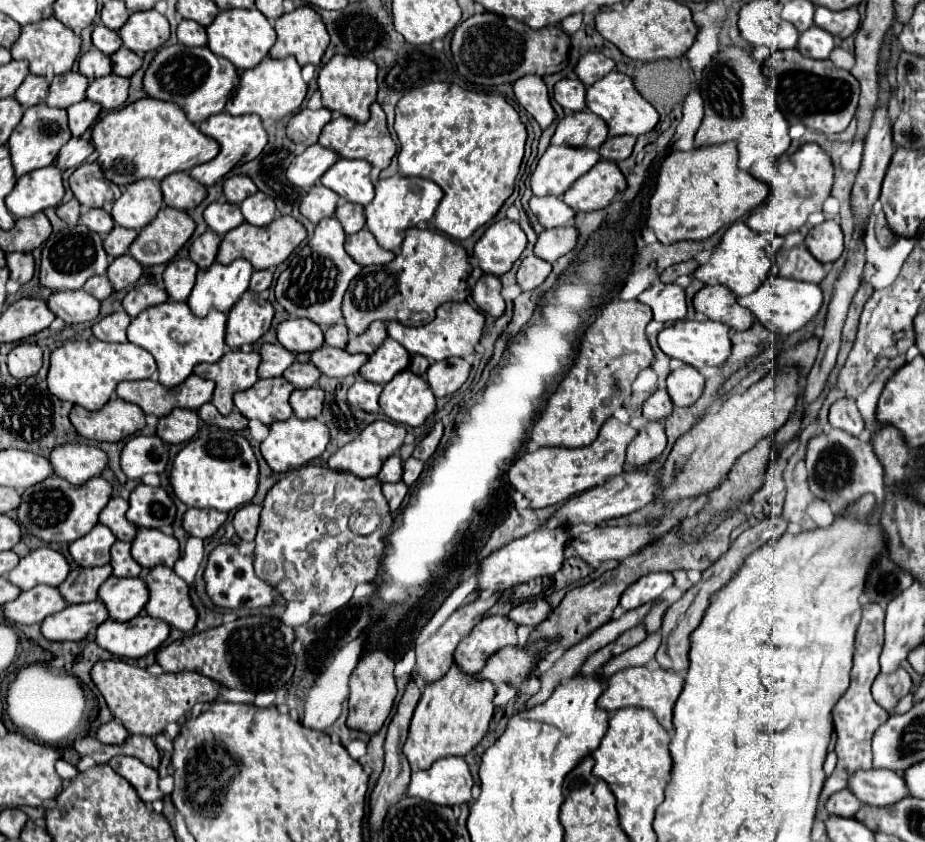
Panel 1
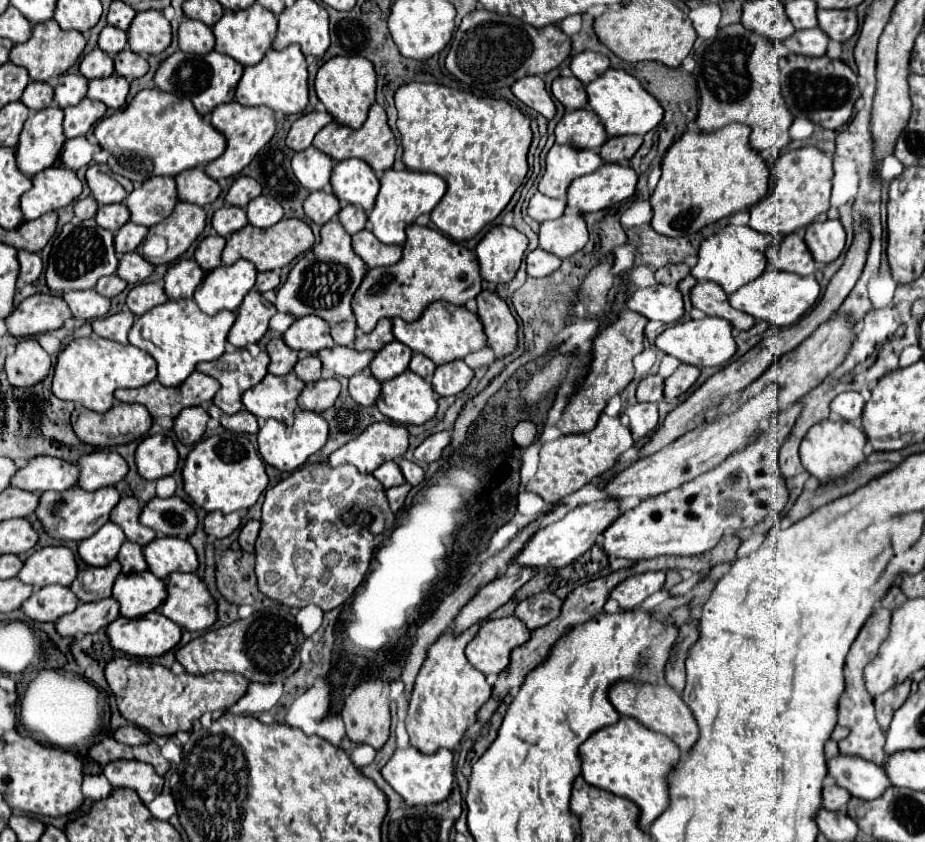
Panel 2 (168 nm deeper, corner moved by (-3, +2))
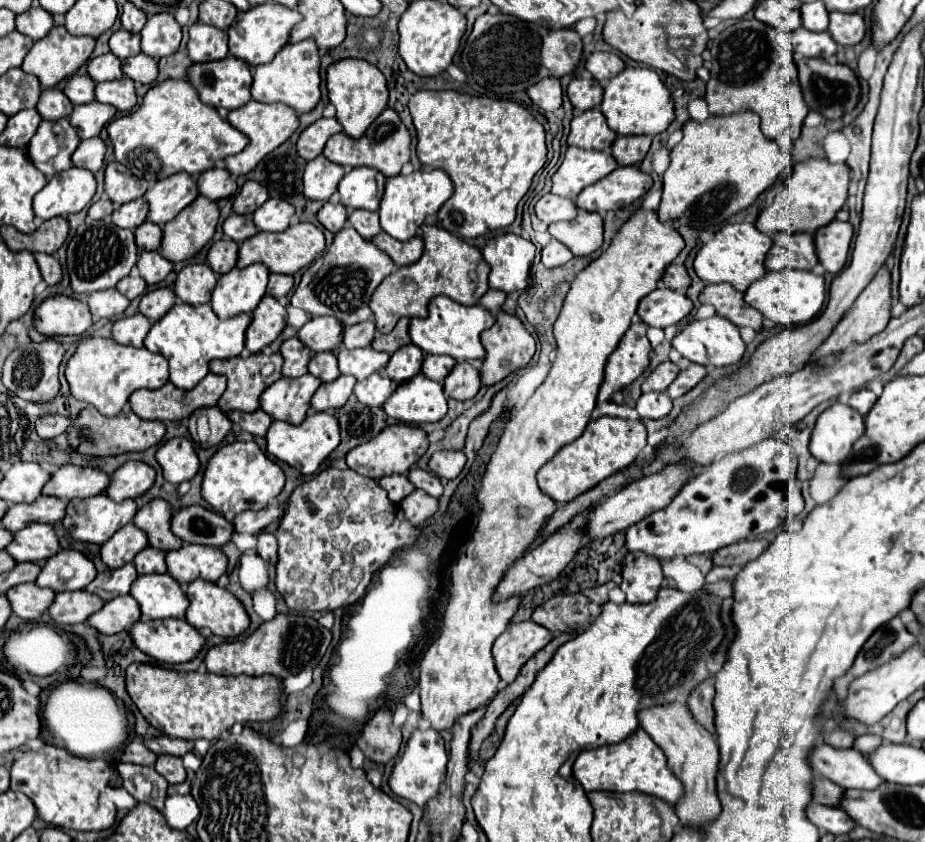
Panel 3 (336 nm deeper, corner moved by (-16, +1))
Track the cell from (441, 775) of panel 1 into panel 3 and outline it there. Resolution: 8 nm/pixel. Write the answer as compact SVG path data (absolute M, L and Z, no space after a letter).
M416 729L406 743L404 755L394 765L394 771L392 771L388 783L398 797L404 797L404 799L416 803L418 807L424 807L428 803L428 799L438 795L438 791L442 787L442 777L446 773L446 763L448 763L448 753L446 753L442 735L434 729L426 729L426 731Z

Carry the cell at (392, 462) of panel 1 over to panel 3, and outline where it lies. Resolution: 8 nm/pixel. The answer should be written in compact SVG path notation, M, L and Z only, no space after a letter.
M388 475L380 479L380 487L384 487L388 491L388 497L394 503L400 503L404 497L408 497L416 487L408 481L406 475Z

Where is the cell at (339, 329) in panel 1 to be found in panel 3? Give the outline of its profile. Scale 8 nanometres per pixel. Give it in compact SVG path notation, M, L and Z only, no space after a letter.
M364 321L352 327L344 329L344 347L346 349L356 349L356 347L368 347L374 339L376 325L374 321Z

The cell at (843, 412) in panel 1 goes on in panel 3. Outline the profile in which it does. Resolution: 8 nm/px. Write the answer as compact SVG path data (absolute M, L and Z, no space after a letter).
M860 389L860 391L852 393L852 397L848 401L848 405L852 409L856 409L860 415L866 415L872 409L874 403L876 403L876 395L872 391L868 391L868 389Z

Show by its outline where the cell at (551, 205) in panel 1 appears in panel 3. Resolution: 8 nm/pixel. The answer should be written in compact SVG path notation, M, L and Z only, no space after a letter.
M546 193L536 203L536 215L544 223L570 221L570 219L576 217L576 213L578 213L578 209L576 209L576 203L574 201L570 201L566 197L552 195L552 193Z

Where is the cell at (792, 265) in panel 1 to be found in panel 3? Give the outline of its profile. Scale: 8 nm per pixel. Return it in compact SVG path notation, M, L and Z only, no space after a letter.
M776 233L772 247L766 253L766 269L812 269L818 263L814 239L806 233Z

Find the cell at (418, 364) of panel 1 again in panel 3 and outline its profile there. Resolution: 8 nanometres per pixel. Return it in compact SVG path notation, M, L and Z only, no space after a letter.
M426 355L422 373L426 377L430 377L432 381L444 381L444 377L452 371L454 365L456 365L456 359L448 357L448 355Z

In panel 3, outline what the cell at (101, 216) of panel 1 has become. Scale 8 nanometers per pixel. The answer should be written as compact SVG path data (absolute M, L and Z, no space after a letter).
M144 197L136 199L136 201L128 201L120 207L116 207L116 211L112 213L112 221L118 227L124 229L136 229L138 225L142 225L148 217L148 203Z

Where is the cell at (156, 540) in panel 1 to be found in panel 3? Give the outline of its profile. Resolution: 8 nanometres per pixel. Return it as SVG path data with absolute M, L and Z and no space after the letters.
M184 545L166 553L168 573L186 587L196 579L216 583L228 567L228 557L220 549L208 549L202 545Z

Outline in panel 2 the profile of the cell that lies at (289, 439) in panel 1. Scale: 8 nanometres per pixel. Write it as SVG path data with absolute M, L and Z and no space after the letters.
M297 410L295 422L291 426L283 424L279 420L267 420L267 424L257 434L259 436L259 454L273 468L279 468L283 472L293 472L299 466L303 466L311 454L319 452L325 446L327 434L329 434L329 424L325 422L325 418L321 414Z

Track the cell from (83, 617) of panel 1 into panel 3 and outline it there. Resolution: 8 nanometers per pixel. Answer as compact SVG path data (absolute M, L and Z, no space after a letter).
M128 593L128 595L120 595L108 601L100 609L100 613L94 613L94 617L88 619L88 623L96 627L98 633L102 635L114 635L114 633L126 631L138 619L140 619L138 601Z

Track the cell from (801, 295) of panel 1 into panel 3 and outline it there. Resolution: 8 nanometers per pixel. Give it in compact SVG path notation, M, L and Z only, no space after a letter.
M782 269L782 271L766 271L766 275L754 281L746 293L744 301L760 311L766 319L778 325L802 325L812 321L818 311L822 309L826 299L826 285L822 275L814 275L812 271L796 271L796 269Z

